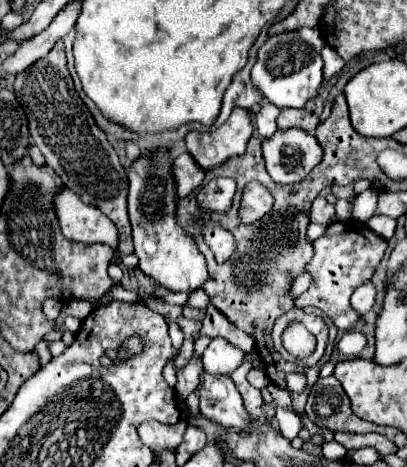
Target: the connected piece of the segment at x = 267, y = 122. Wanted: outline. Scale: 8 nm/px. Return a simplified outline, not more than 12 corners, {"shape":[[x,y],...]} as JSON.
{"shape":[[262,108],[256,114],[260,136],[270,138],[276,128],[276,108]]}

